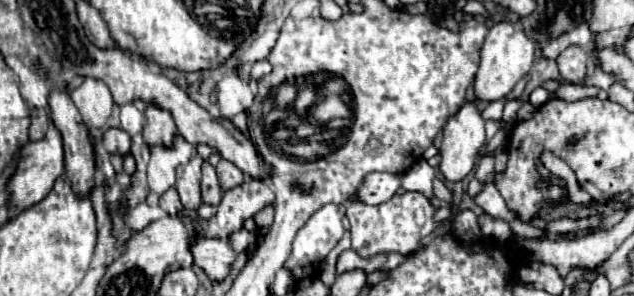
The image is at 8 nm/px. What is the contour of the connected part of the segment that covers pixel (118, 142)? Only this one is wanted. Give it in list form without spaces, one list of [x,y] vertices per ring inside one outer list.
[[[107,129],[103,133],[103,143],[109,153],[129,153],[131,137],[123,129]]]

